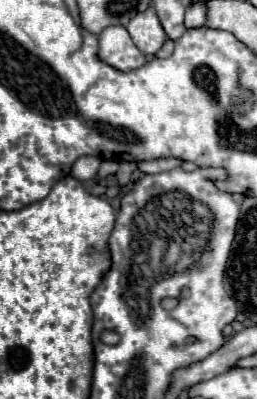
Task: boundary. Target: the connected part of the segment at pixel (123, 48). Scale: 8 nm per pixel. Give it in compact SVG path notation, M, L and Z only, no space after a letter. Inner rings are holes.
M108 26L100 36L98 56L102 62L110 64L120 72L130 72L146 64L146 56L134 46L128 30L124 26Z

